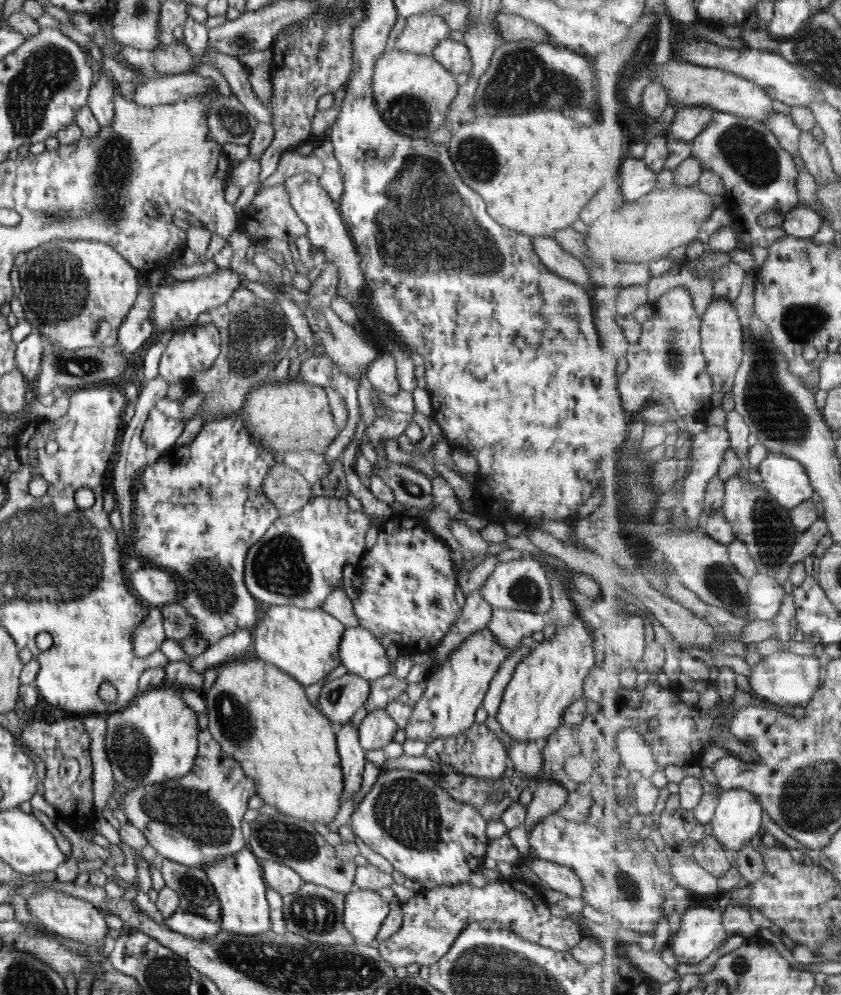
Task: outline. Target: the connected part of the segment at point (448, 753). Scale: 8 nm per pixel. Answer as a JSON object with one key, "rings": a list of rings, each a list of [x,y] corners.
{"rings":[[[475,722],[468,730],[458,736],[439,737],[432,742],[428,742],[426,756],[441,765],[450,764],[460,774],[470,774],[470,776],[474,776],[479,780],[500,778],[508,770],[508,763],[510,762],[510,758],[498,735],[488,729],[485,723],[479,724]]]}

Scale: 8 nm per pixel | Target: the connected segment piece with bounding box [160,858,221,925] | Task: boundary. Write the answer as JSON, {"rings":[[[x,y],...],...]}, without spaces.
{"rings":[[[165,858],[160,872],[165,885],[178,894],[181,910],[221,924],[219,900],[204,868],[190,868]]]}

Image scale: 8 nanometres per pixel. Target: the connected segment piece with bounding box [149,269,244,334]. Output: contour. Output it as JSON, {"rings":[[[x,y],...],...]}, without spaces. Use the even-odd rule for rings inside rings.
{"rings":[[[220,269],[210,276],[200,276],[186,281],[175,280],[172,286],[167,284],[157,286],[151,292],[153,305],[149,319],[155,326],[156,334],[164,333],[166,330],[183,329],[185,326],[195,324],[200,313],[228,302],[233,292],[240,288],[244,288],[240,284],[240,278],[228,269]]]}

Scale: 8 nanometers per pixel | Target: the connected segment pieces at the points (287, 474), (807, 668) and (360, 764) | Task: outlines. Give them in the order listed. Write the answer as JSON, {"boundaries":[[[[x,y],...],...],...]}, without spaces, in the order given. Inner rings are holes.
{"boundaries":[[[[274,465],[266,473],[262,486],[281,515],[300,510],[313,494],[309,482],[293,467]]],[[[781,650],[768,655],[752,668],[749,682],[753,690],[768,699],[769,703],[777,707],[803,706],[807,708],[816,698],[818,690],[825,683],[824,664],[819,657],[802,655],[790,650]]],[[[350,721],[341,725],[341,729],[335,733],[337,738],[337,751],[341,758],[341,767],[344,777],[344,788],[341,803],[361,788],[362,773],[367,758],[365,750],[359,743],[359,727]]]]}

